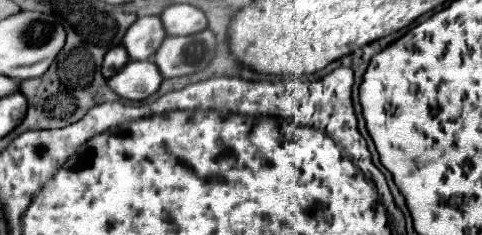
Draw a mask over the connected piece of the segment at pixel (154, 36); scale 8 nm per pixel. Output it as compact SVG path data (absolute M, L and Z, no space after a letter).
M141 17L137 19L129 31L123 37L123 47L129 53L129 59L143 61L157 51L161 45L161 39L165 39L165 29L159 17Z

